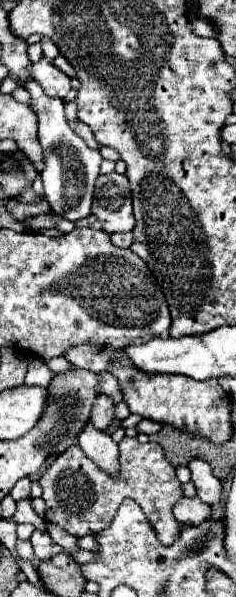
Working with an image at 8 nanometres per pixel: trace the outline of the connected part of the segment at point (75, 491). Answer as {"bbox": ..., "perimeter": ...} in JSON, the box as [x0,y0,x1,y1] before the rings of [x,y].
{"bbox":[40,438,184,546],"perimeter":[[[124,438],[120,444],[120,474],[116,478],[106,476],[82,450],[70,446],[58,454],[40,478],[42,500],[46,502],[46,520],[62,526],[68,534],[82,538],[106,530],[118,512],[124,498],[132,498],[140,504],[152,528],[156,530],[162,544],[170,546],[178,538],[182,524],[174,518],[172,508],[184,498],[180,480],[176,478],[174,466],[164,458],[164,450],[158,444],[140,444],[136,438]]]}

